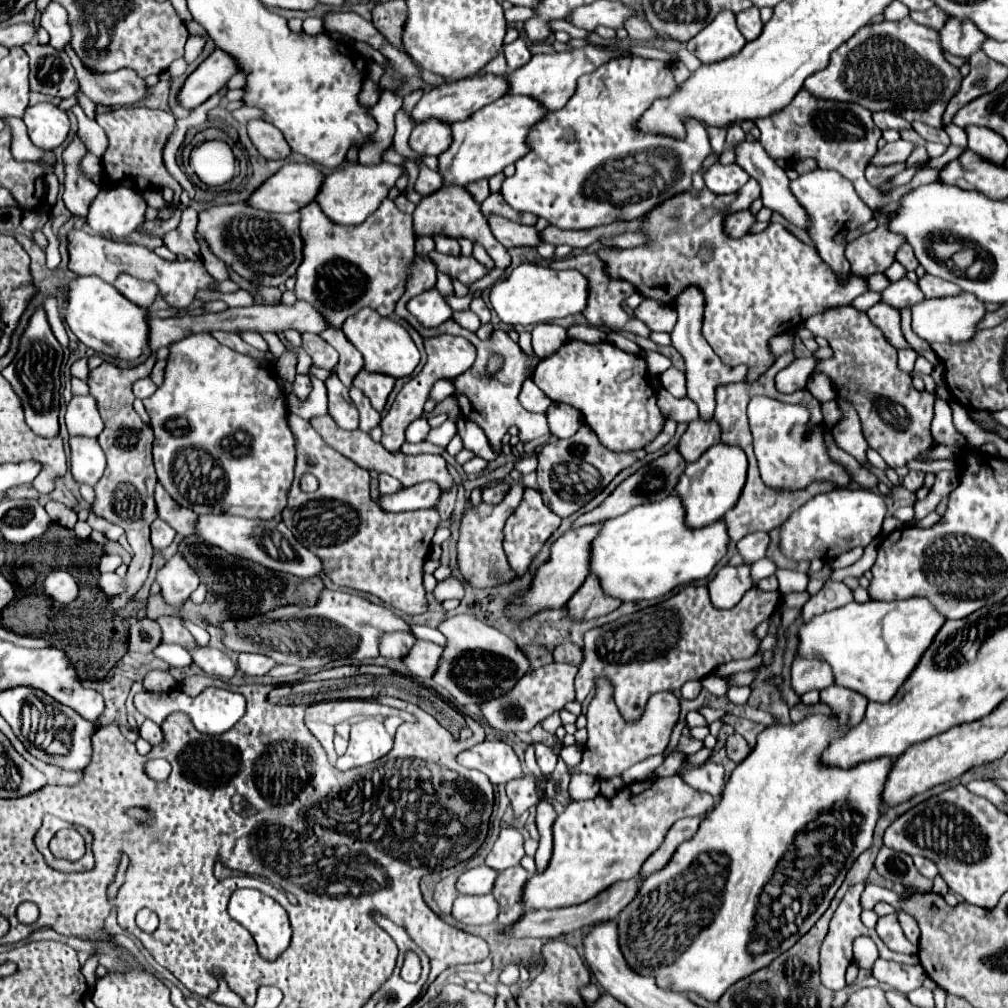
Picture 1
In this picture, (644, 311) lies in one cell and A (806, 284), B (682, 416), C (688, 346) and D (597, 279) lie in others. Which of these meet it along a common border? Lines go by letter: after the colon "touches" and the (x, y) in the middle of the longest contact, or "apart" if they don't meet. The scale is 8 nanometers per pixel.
A: touches (658, 301)
B: apart
C: touches (676, 319)
D: touches (643, 322)

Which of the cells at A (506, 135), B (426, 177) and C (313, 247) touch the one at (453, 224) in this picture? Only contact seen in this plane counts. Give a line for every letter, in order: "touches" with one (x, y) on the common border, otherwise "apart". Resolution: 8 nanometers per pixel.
A: touches (453, 183)
B: touches (434, 191)
C: touches (413, 225)

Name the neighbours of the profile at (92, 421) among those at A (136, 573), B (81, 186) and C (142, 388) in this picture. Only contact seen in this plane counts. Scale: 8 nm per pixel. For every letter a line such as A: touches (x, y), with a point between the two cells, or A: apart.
A: touches (98, 412)
B: apart
C: apart

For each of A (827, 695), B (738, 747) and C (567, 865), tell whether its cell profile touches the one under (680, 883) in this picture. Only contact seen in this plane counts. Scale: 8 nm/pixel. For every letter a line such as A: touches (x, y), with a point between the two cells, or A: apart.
A: touches (845, 715)
B: touches (745, 756)
C: touches (713, 808)

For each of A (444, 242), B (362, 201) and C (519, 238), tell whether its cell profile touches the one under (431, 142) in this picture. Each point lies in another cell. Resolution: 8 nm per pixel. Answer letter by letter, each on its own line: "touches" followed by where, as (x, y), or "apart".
A: apart
B: apart
C: apart

